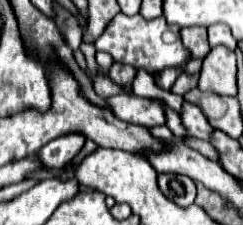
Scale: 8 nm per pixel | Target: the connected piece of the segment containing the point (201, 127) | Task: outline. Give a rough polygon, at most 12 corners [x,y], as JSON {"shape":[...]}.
{"shape":[[185,102],[181,120],[189,136],[211,140],[213,126],[199,106]]}

